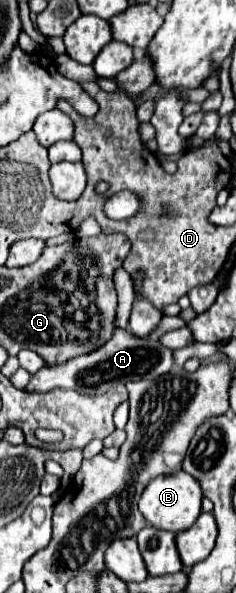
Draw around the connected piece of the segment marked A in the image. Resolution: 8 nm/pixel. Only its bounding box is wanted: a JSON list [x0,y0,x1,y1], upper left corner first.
[25,330,173,394]

